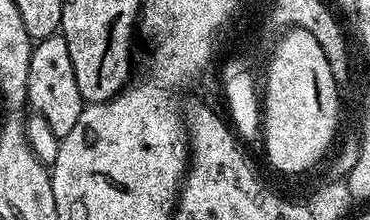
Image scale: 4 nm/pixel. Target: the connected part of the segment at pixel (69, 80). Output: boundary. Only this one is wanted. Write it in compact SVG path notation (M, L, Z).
M62 33L40 39L32 46L27 103L32 112L45 117L46 124L59 140L73 130L73 125L77 125L85 101L81 97L81 89L77 89L77 77L73 77L73 60L69 58L69 45L65 45Z

